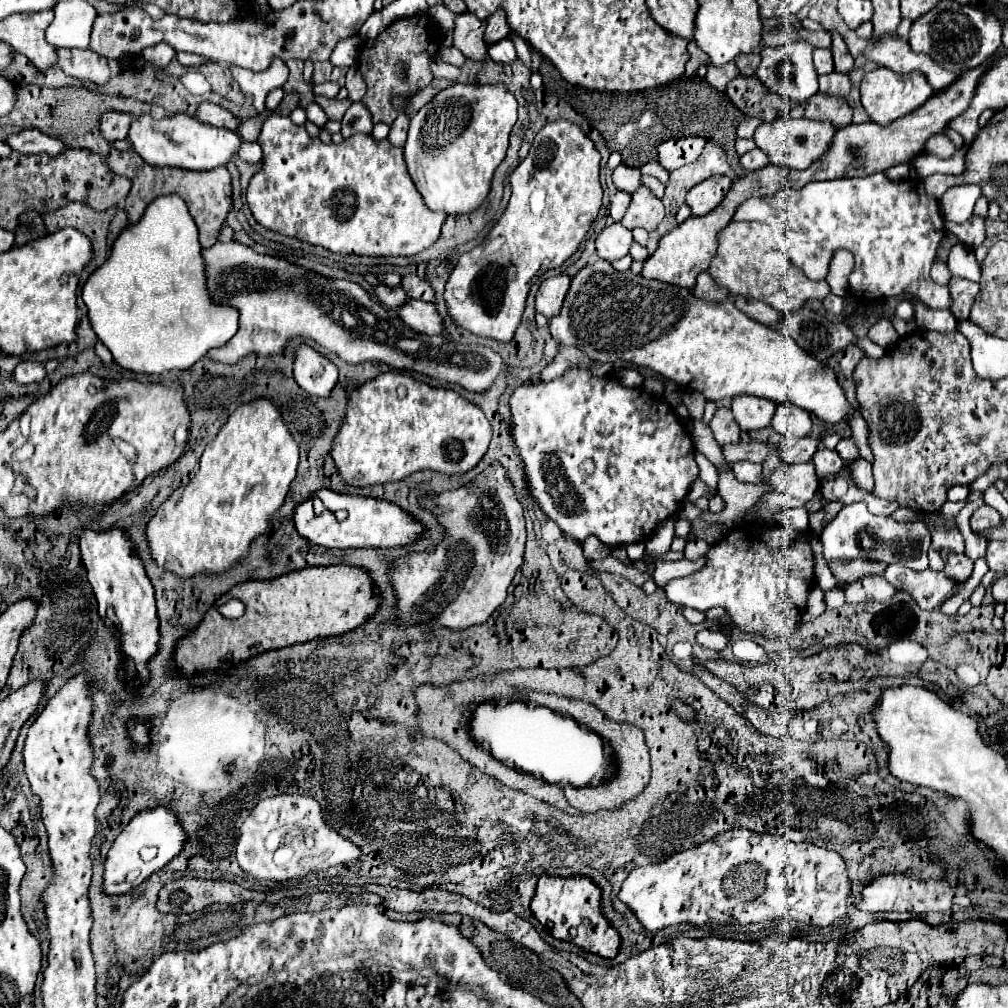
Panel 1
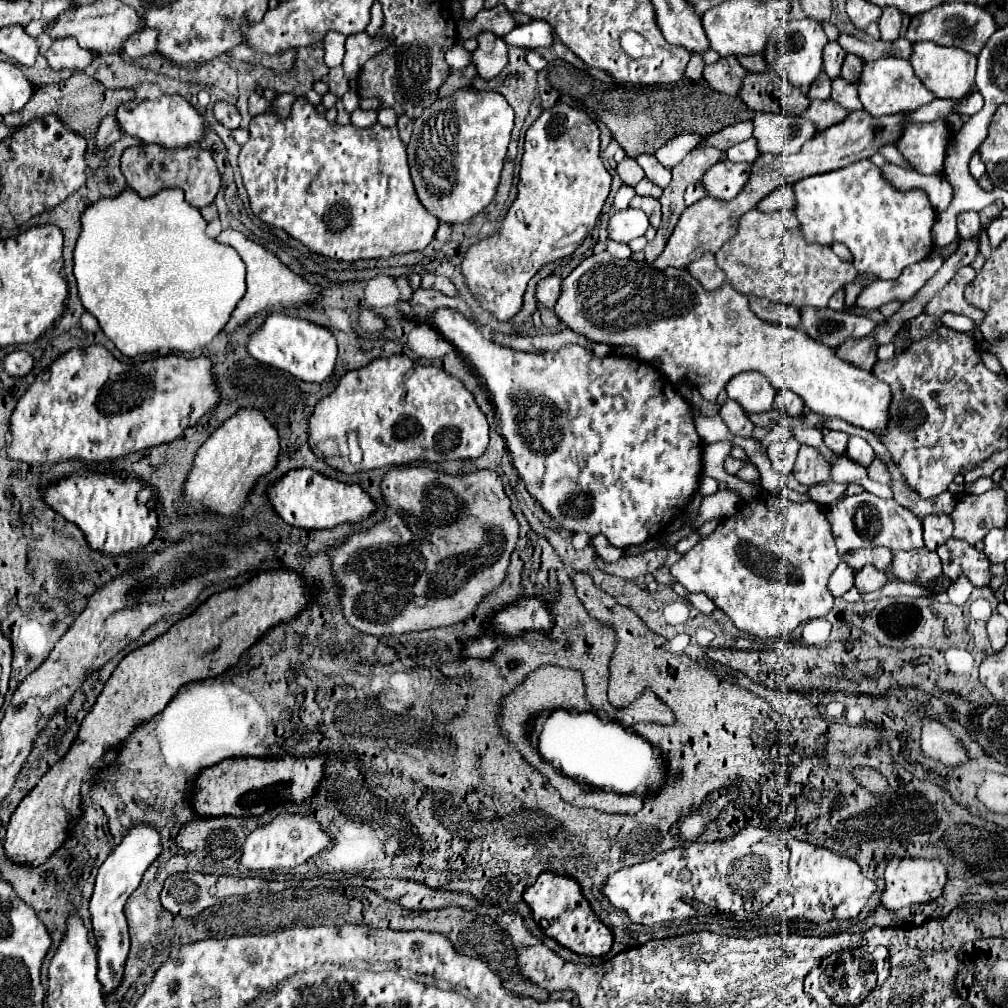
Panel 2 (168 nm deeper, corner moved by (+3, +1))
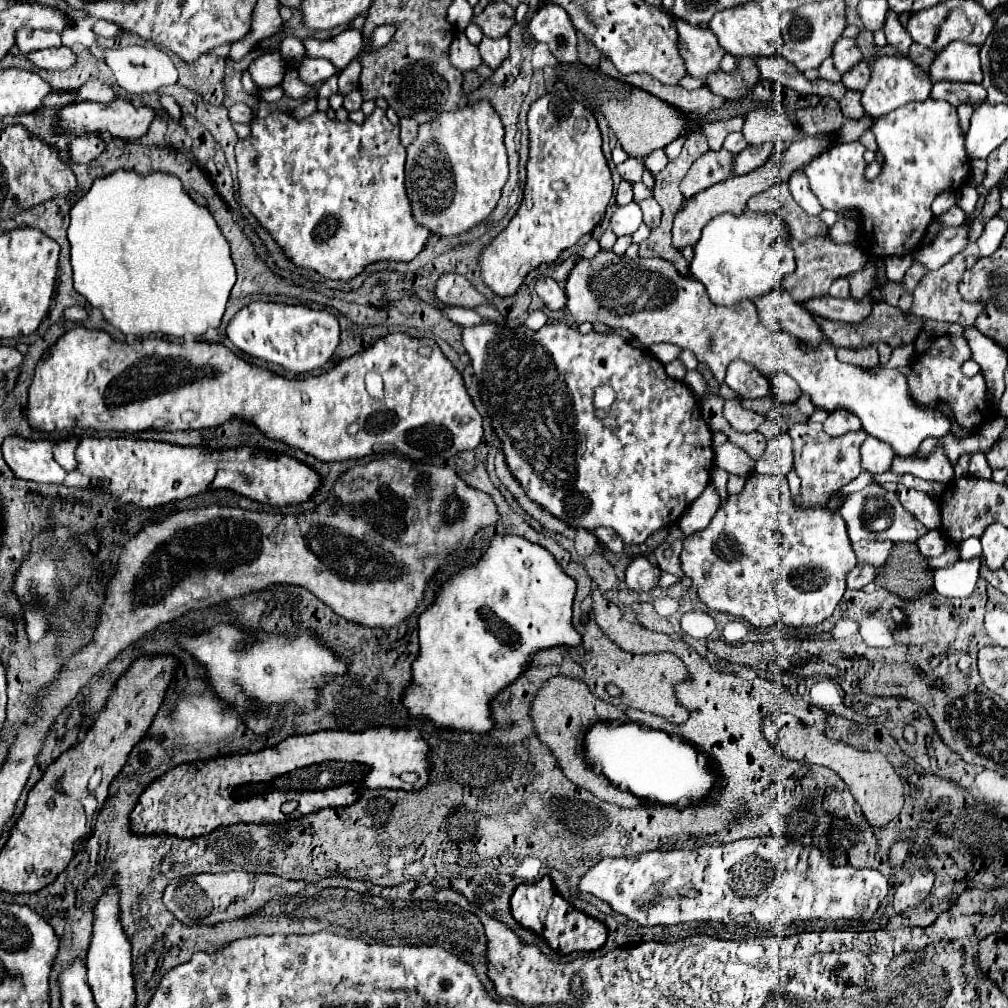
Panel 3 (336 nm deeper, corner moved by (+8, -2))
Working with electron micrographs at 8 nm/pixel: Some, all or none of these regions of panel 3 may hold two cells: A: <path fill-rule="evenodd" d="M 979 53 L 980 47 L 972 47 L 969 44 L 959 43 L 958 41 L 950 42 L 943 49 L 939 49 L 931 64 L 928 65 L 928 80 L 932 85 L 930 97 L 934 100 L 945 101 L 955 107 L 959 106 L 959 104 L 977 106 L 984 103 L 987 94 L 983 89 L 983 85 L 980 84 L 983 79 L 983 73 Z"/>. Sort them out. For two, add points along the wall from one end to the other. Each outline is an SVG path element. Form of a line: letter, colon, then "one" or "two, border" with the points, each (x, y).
A: two, border (979, 84), (970, 82), (937, 82), (932, 85)

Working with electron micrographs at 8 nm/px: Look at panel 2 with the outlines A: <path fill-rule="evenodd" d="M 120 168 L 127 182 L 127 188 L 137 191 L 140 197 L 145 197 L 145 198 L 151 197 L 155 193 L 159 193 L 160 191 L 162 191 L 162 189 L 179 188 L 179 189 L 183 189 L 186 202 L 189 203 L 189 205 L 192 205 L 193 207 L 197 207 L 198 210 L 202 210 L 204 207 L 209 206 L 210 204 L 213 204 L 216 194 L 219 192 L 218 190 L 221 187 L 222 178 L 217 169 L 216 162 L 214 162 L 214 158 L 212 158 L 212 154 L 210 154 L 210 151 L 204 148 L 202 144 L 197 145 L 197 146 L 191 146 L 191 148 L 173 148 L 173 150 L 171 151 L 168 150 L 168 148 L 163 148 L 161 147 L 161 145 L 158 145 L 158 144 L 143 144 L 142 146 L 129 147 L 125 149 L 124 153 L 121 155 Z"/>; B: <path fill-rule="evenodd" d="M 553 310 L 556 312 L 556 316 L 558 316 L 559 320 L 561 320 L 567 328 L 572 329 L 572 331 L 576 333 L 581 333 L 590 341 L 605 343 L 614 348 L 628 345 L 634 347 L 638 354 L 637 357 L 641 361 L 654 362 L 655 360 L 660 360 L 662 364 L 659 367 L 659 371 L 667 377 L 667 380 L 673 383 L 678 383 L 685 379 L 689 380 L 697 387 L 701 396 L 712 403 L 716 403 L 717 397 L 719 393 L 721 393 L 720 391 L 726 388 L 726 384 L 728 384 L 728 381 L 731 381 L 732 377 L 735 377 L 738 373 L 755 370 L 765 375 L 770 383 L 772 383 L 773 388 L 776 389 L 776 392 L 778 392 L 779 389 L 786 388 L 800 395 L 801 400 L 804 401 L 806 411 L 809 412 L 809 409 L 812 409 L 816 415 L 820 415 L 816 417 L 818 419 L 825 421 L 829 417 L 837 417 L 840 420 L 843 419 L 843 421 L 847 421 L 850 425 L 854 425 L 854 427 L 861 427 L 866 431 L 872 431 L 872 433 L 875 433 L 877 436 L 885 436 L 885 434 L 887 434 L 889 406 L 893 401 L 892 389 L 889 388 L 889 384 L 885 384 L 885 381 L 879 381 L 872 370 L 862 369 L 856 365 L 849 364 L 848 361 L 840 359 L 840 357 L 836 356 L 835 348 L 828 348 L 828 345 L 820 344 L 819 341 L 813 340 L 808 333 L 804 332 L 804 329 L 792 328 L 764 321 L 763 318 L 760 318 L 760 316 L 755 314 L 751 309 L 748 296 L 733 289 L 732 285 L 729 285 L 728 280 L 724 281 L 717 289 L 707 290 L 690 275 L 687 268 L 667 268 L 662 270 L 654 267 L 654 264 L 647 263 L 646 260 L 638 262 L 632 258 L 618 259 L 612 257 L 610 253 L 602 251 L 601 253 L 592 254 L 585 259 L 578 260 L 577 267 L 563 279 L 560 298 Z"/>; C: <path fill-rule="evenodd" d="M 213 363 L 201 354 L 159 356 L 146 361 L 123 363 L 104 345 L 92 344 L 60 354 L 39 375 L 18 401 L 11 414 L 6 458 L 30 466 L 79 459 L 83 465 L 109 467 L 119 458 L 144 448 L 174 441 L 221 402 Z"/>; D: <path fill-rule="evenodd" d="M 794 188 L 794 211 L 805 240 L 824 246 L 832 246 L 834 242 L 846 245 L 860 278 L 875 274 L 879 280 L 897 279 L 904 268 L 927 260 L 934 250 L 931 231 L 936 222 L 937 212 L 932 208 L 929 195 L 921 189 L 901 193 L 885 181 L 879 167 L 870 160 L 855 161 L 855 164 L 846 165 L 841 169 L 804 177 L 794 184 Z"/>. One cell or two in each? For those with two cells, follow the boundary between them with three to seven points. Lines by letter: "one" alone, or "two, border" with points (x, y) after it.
A: one
B: one
C: one
D: one

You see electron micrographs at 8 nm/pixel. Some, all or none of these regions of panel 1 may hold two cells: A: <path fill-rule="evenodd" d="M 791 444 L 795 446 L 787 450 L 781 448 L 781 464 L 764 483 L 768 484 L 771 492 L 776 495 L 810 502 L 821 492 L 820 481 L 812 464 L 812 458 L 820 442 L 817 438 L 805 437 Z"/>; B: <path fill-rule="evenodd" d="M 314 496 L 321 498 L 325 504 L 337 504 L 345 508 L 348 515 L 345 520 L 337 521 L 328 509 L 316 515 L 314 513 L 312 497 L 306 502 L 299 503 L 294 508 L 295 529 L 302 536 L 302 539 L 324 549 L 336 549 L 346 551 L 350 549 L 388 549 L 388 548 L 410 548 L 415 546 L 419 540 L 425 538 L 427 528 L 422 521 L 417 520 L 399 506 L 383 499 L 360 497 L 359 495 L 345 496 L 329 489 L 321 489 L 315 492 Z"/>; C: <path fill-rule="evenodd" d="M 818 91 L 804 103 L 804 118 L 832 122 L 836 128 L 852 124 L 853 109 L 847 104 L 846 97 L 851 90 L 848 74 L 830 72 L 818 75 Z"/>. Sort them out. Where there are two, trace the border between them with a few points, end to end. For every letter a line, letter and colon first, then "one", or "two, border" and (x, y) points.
A: two, border (781, 461), (787, 463), (811, 461)
B: one
C: two, border (817, 91), (831, 95), (845, 99)

